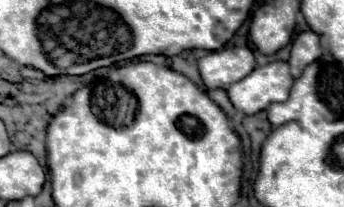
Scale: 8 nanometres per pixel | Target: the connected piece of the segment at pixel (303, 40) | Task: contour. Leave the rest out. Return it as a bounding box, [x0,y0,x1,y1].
[290,31,322,77]

